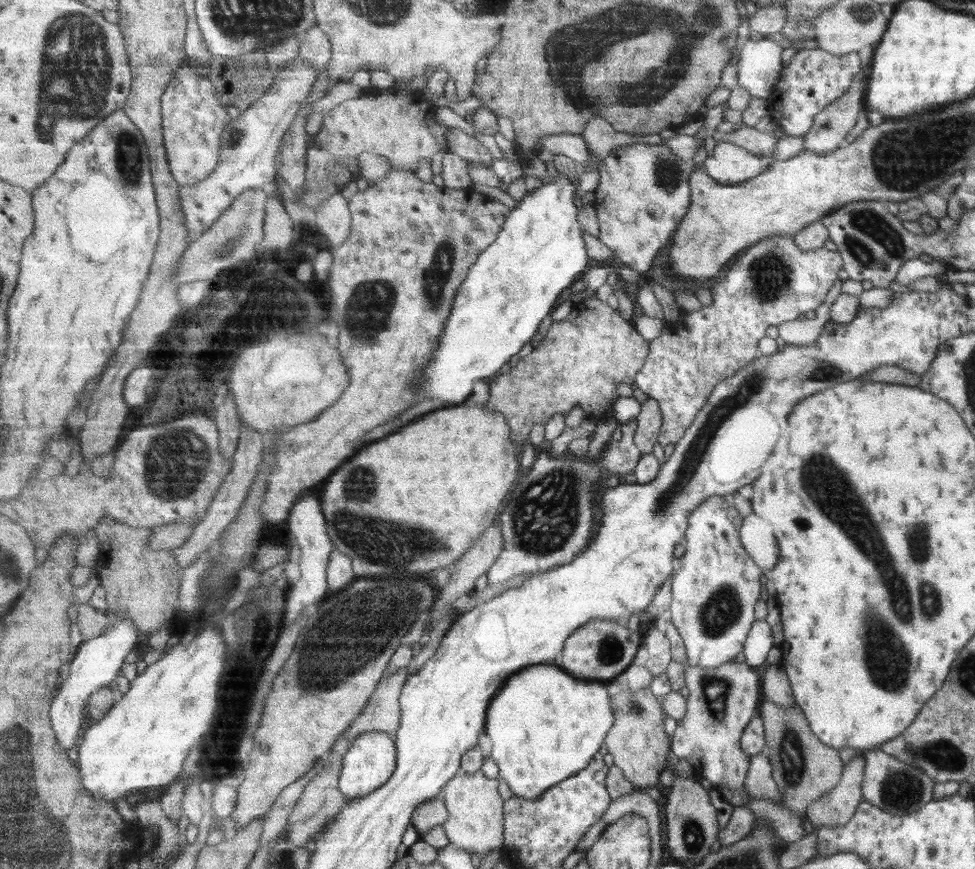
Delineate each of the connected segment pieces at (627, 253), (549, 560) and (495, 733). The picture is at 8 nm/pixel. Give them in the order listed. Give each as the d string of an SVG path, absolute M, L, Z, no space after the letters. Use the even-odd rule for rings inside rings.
M635 143L620 146L597 168L599 185L593 206L600 217L600 239L627 267L647 272L659 250L671 242L685 215L690 211L690 176L695 164L677 156L664 143Z
M631 420L620 426L620 440L608 442L597 460L587 460L571 454L565 454L563 457L553 457L549 452L536 454L532 467L525 472L525 486L521 486L519 482L498 517L497 522L502 528L506 544L505 550L487 573L489 584L505 586L505 582L515 576L535 572L539 574L540 571L547 571L553 566L572 564L573 560L582 554L583 548L593 536L595 508L589 508L589 502L595 504L597 500L595 482L603 478L599 476L599 472L611 472L618 478L631 470L634 471L643 456L634 440L638 422ZM539 486L543 492L539 492L537 496L537 492L533 490Z
M553 664L553 666L533 666L524 668L515 676L512 676L505 687L499 691L499 694L494 697L490 703L490 711L488 712L488 719L486 724L485 740L490 744L490 754L499 768L499 778L505 780L514 795L522 796L527 800L535 800L539 798L545 791L554 787L556 784L562 783L570 776L577 775L584 768L587 768L594 756L601 750L601 746L606 744L608 732L615 724L615 713L613 705L611 704L612 696L609 696L605 683L594 682L586 679L579 679L574 677L566 670L563 672L560 664Z

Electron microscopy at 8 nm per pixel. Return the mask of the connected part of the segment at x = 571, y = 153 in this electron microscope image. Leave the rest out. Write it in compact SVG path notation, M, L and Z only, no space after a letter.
M558 134L543 137L540 144L544 149L556 154L568 156L578 162L582 167L586 168L590 162L590 148L588 142L583 138L583 135L574 134Z

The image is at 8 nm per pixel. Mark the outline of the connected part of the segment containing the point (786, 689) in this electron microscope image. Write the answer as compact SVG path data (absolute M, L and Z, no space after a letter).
M781 662L768 664L763 670L762 691L764 699L775 705L796 705Z

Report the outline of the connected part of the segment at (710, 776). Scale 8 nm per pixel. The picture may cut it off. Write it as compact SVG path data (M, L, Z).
M671 623L665 628L667 638L672 644L672 657L686 668L687 688L689 698L687 698L688 713L683 720L677 722L677 729L671 737L672 752L679 758L688 760L699 778L705 778L711 783L714 790L727 799L733 807L746 805L747 799L745 791L745 780L750 766L750 757L741 749L741 736L746 728L746 724L755 716L757 702L759 702L759 692L757 692L757 674L751 670L751 666L743 663L725 663L715 668L703 668L690 664L687 656L686 644L680 635L678 628Z

